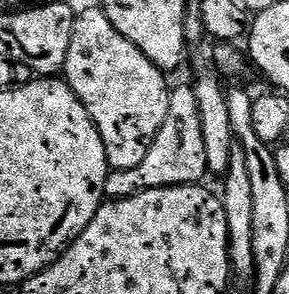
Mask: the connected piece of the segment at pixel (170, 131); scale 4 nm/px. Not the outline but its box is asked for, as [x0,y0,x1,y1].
[105,88,205,200]

